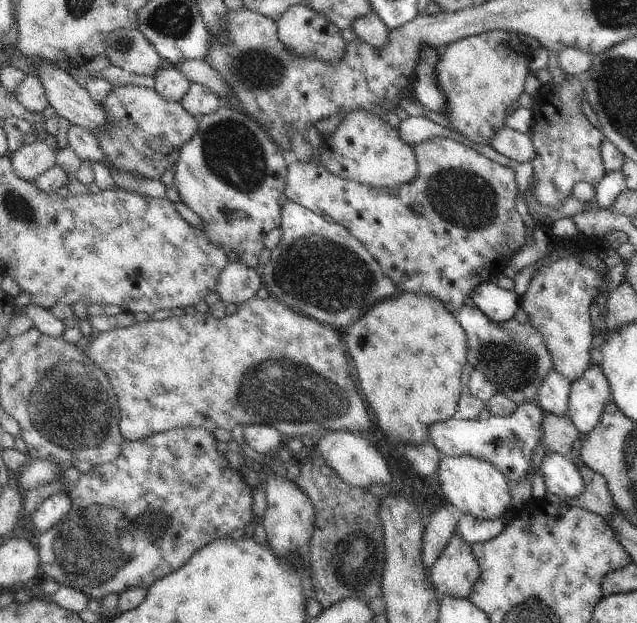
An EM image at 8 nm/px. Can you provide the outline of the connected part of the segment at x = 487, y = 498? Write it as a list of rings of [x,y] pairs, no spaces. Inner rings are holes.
[[[472,455],[444,456],[436,474],[445,499],[463,514],[490,520],[508,517],[509,509],[513,507],[510,503],[510,484],[499,468],[489,460]]]

